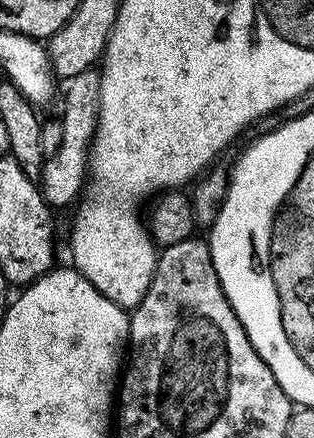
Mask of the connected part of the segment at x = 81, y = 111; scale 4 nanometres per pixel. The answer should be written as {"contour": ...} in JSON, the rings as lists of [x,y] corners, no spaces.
{"contour":[[[87,68],[66,81],[67,98],[61,113],[61,146],[57,146],[57,154],[46,157],[41,177],[43,197],[52,209],[58,210],[71,203],[74,205],[84,191],[89,176],[91,141],[95,139],[99,125],[99,77],[100,73],[95,68]]]}

